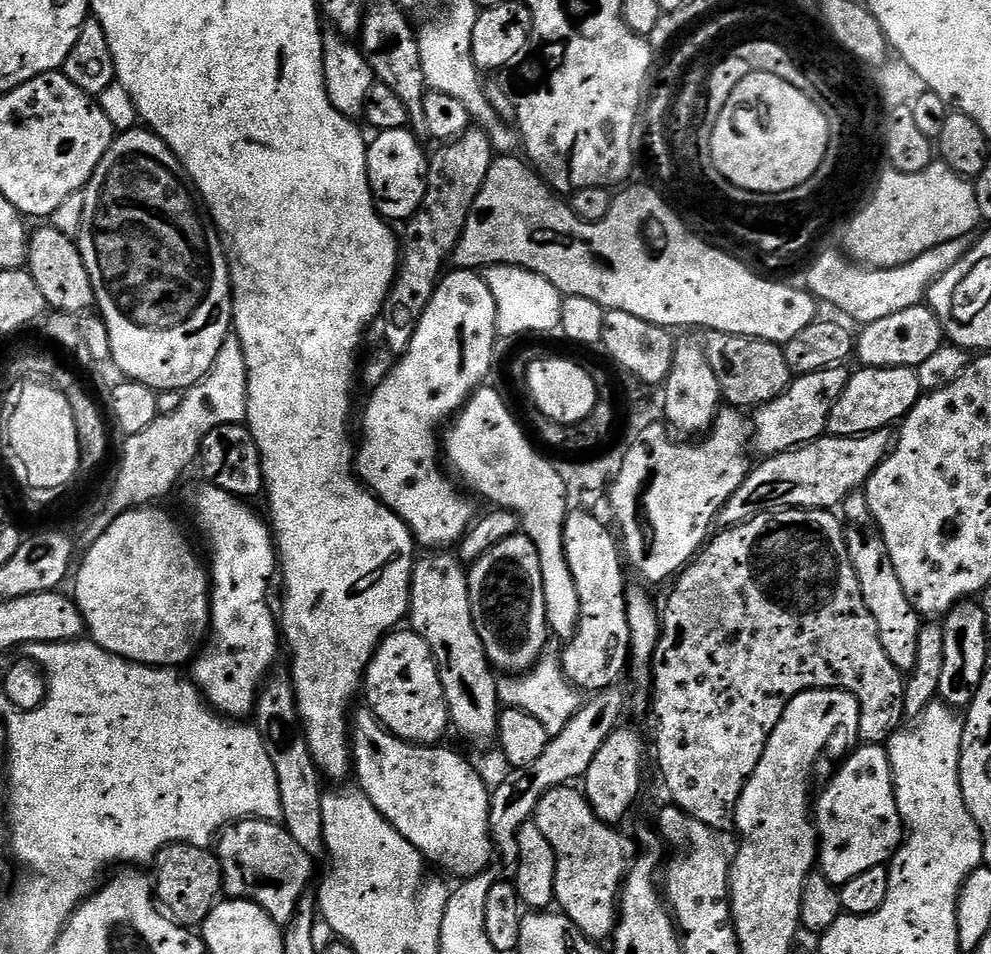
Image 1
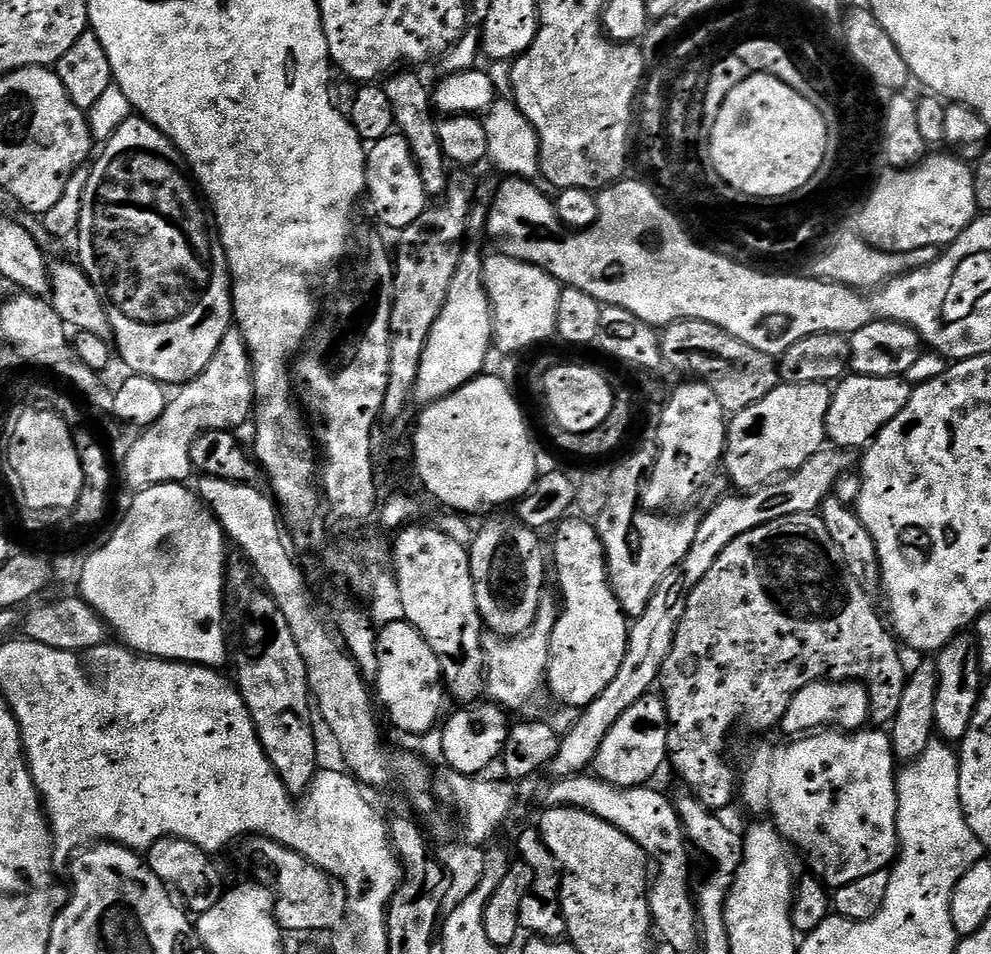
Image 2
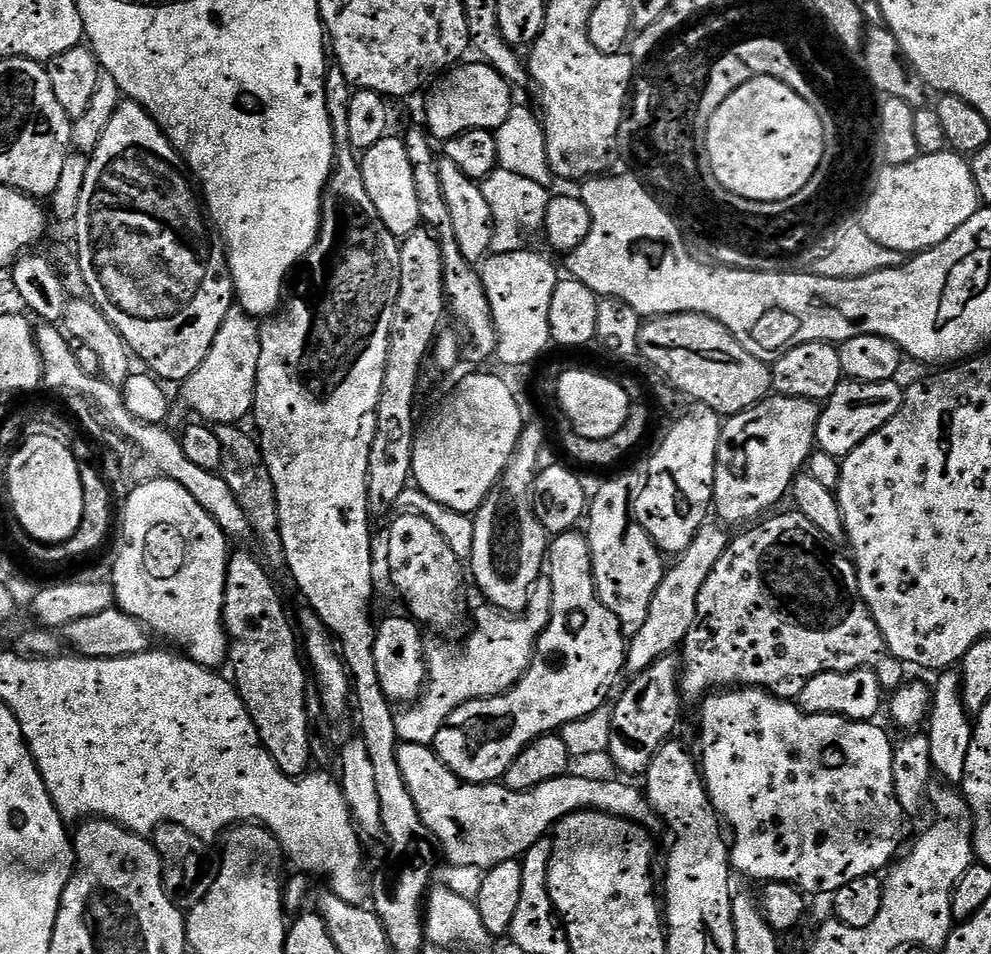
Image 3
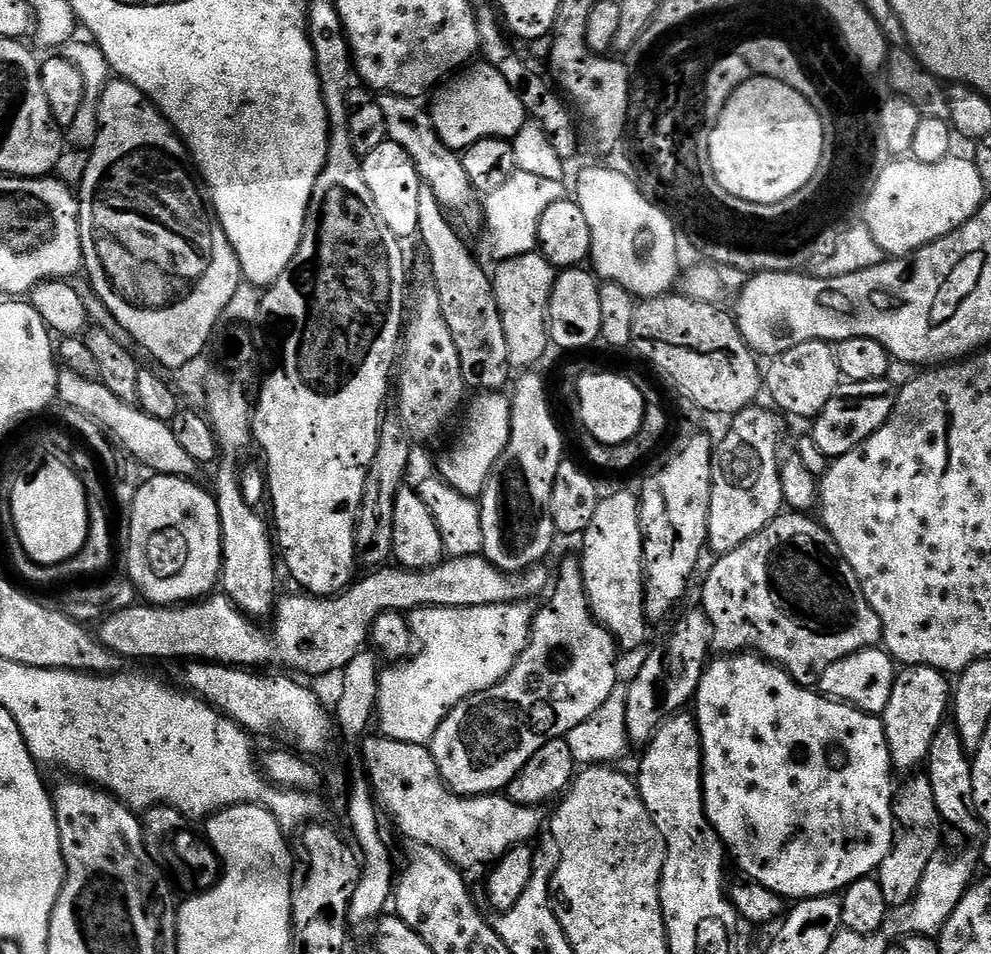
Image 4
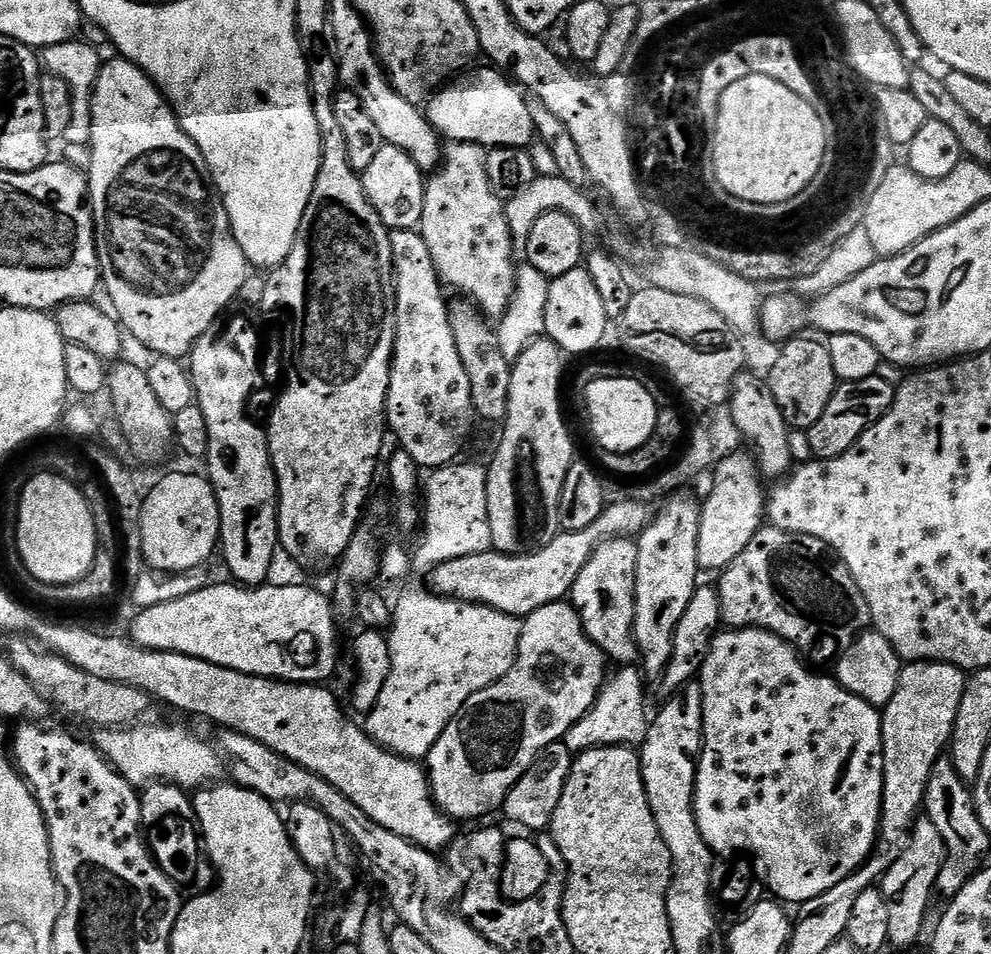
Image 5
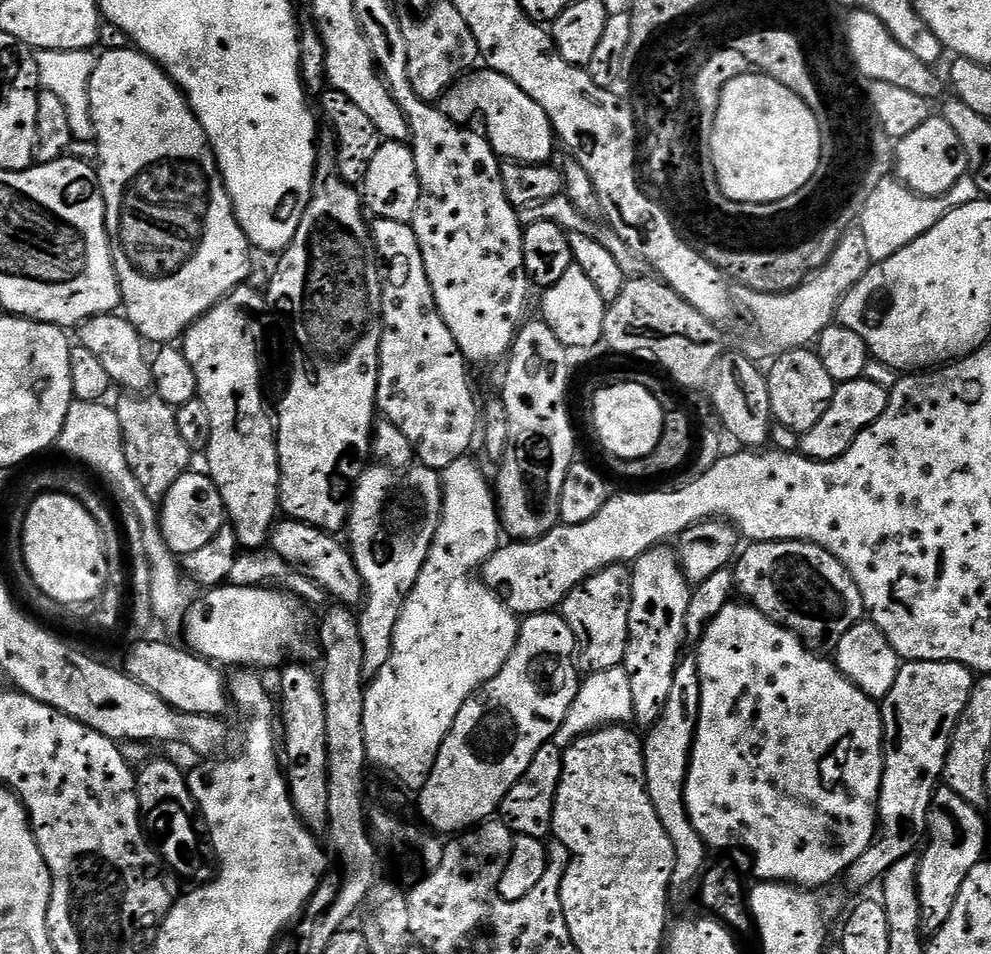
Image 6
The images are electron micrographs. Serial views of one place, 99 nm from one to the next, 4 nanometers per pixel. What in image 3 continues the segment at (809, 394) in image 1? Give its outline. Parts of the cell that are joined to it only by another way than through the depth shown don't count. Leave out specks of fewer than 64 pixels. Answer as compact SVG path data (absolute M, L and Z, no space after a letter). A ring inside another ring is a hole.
M772 394L753 408L742 410L736 416L729 416L723 421L716 455L714 512L715 515L717 512L721 516L717 517L725 525L744 523L747 525L749 522L759 521L761 517L775 509L772 507L783 496L785 499L789 495L793 480L801 475L802 469L809 463L809 457L817 447L816 431L820 421L820 410L821 405L817 401Z

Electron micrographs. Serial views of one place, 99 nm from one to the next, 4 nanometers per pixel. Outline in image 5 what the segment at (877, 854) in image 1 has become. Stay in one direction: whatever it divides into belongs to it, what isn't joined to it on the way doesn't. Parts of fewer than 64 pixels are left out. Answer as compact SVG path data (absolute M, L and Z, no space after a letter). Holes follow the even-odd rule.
M733 628L717 634L712 640L704 665L698 673L702 690L704 715L704 747L696 765L696 821L704 841L717 857L731 852L749 852L756 876L773 892L777 901L789 900L793 906L805 904L818 894L826 894L830 886L838 886L842 878L856 872L873 855L880 834L880 811L884 789L884 739L880 729L881 713L862 698L850 694L831 675L815 676L799 660L797 649L766 628Z

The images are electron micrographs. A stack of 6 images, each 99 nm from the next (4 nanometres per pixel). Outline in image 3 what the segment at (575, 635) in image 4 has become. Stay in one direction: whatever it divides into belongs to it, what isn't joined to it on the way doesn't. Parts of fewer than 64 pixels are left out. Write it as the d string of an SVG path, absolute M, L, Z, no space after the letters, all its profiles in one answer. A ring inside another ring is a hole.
M580 530L559 533L559 535L551 541L546 564L547 575L550 577L552 585L554 586L554 606L552 607L550 622L546 626L544 633L541 634L540 641L536 643L536 655L532 658L532 665L525 669L524 676L520 681L517 682L514 687L508 689L503 696L487 696L486 698L478 698L477 700L466 702L462 706L458 706L450 714L450 718L446 718L446 722L441 724L436 735L434 747L437 754L442 758L442 762L446 762L448 769L466 784L490 784L503 781L510 762L514 762L514 758L518 758L518 754L522 750L526 750L526 746L530 746L530 742L534 742L540 736L559 733L567 723L586 719L587 716L591 716L599 708L605 707L605 705L609 703L609 701L607 701L608 687L619 678L620 671L622 673L625 671L626 633L624 629L620 627L618 618L614 618L614 614L610 614L610 610L600 601L596 593L596 579L592 573L592 551L588 545L587 535Z

